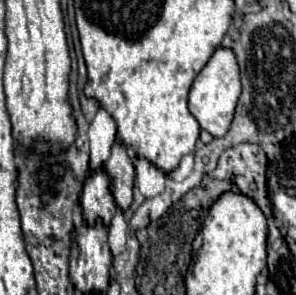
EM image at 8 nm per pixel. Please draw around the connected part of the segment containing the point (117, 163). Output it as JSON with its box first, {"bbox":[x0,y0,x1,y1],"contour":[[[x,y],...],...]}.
{"bbox":[105,142,135,210],"contour":[[[121,142],[113,144],[111,156],[105,164],[105,170],[111,178],[111,190],[113,190],[117,206],[121,210],[127,210],[131,200],[133,200],[135,164],[133,164],[133,158],[131,158],[129,150],[125,150],[125,146],[121,146]]]}

